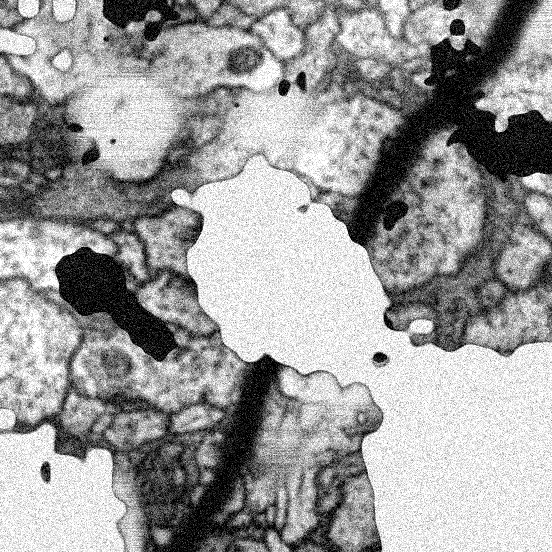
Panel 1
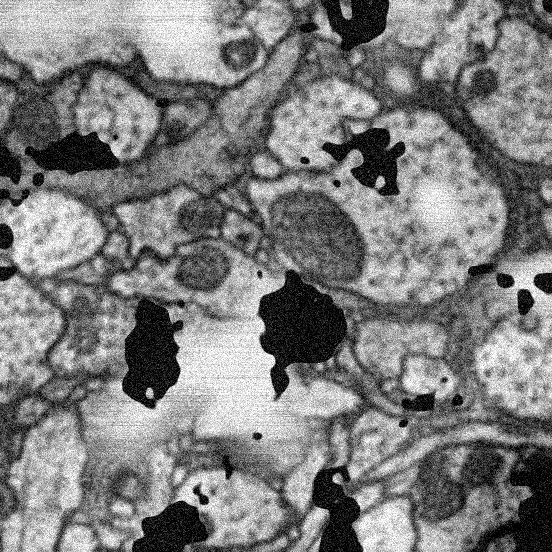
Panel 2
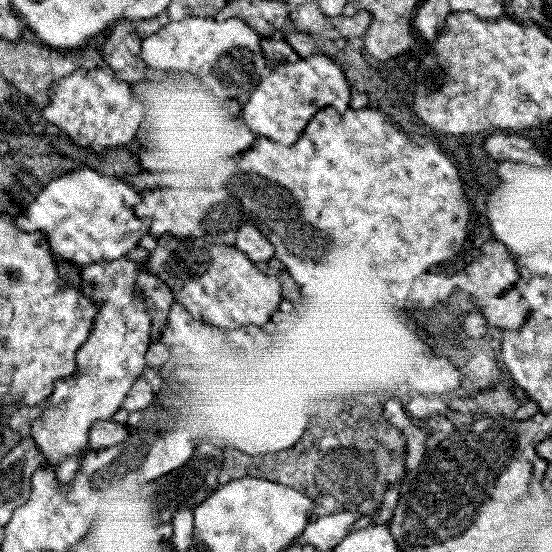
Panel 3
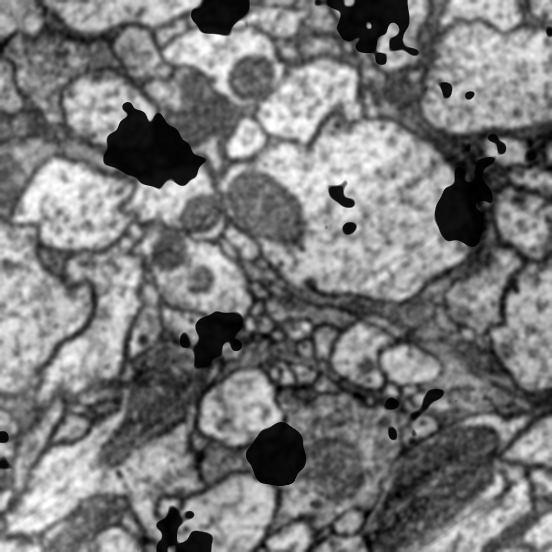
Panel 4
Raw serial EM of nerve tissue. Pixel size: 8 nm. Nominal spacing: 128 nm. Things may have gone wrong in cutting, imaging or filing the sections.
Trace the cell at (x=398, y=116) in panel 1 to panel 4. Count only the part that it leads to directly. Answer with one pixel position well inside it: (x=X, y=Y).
(x=295, y=111)

